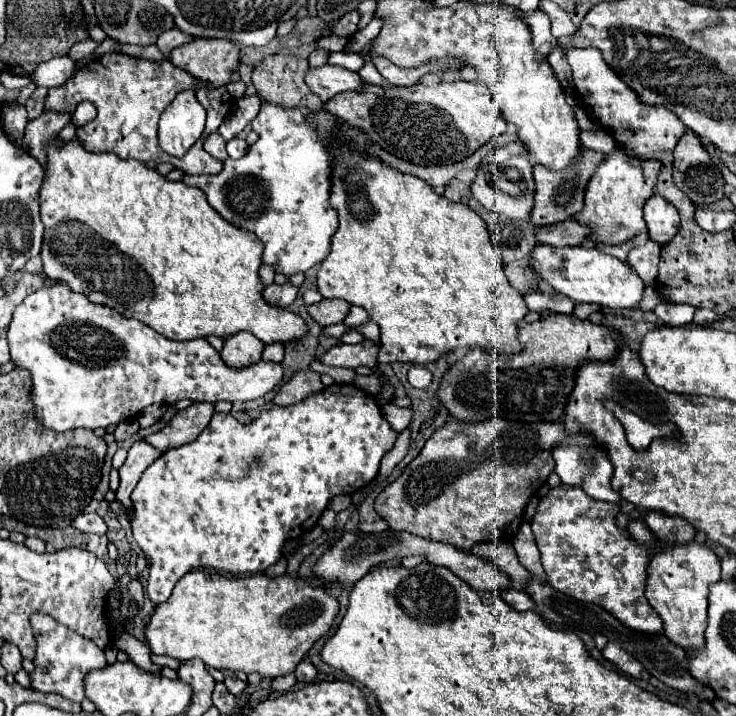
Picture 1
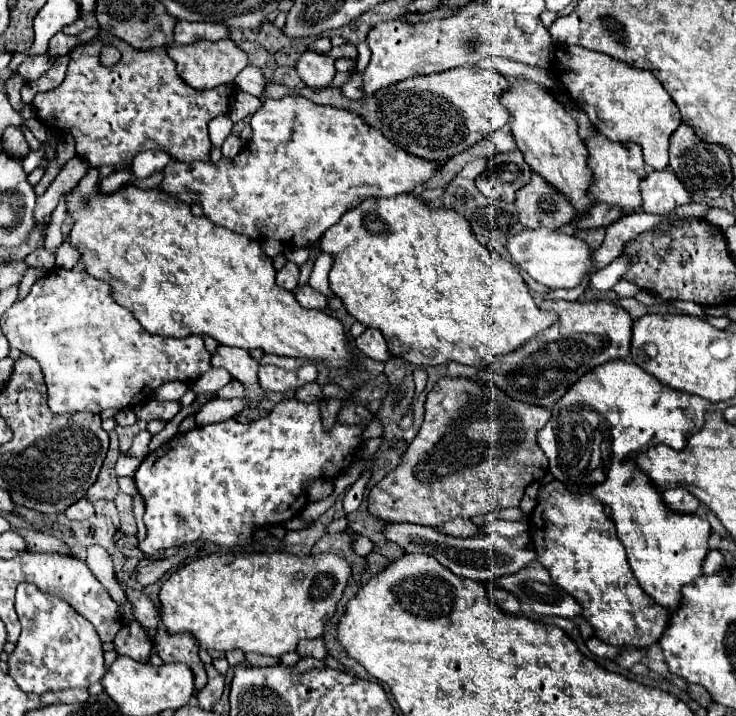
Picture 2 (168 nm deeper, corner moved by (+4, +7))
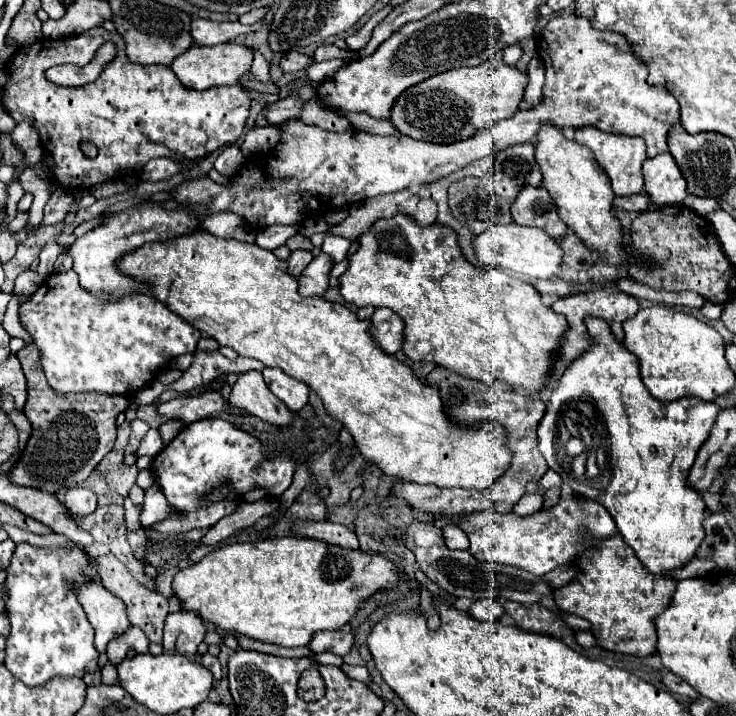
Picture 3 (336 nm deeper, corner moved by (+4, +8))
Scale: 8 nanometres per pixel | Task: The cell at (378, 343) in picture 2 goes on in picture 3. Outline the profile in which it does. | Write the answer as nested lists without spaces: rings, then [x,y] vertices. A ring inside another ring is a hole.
[[[376,308],[374,316],[370,318],[370,332],[386,354],[396,354],[400,350],[402,330],[404,322],[400,322],[400,318],[388,308]]]

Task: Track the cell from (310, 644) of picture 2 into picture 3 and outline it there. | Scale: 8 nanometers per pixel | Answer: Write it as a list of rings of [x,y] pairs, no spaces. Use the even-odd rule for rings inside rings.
[[[344,630],[336,632],[316,632],[308,644],[312,652],[332,652],[338,656],[344,656],[352,648],[352,634]]]

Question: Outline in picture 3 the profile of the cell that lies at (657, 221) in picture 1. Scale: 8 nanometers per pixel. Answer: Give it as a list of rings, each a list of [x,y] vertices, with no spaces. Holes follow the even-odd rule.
[[[668,152],[644,162],[644,190],[654,208],[682,204],[688,196],[684,176]]]

